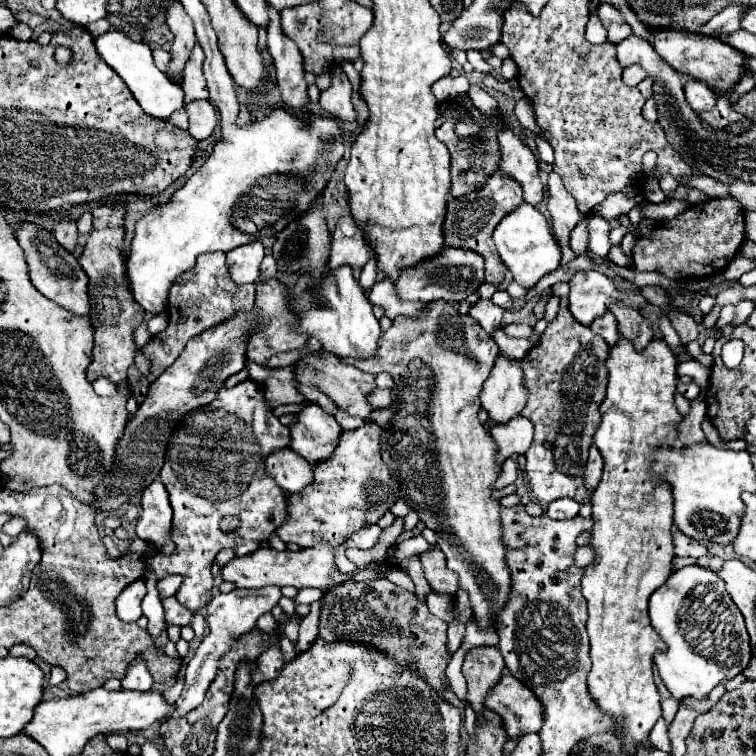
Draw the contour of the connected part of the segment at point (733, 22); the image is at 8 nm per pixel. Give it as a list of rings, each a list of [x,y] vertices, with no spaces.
[[[730,5],[730,7],[726,7],[726,11],[720,11],[718,15],[714,15],[714,19],[710,19],[702,27],[698,27],[698,33],[714,35],[714,33],[738,31],[740,23],[742,23],[742,15],[746,15],[746,11],[750,11],[750,7],[734,7],[734,5]]]

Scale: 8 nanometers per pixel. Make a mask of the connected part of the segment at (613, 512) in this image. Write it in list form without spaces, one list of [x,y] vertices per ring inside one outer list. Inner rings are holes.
[[[618,339],[616,345],[610,349],[608,353],[608,359],[606,359],[606,369],[608,369],[608,387],[606,387],[606,397],[600,405],[600,413],[602,413],[602,423],[600,427],[596,429],[596,435],[594,435],[594,445],[600,449],[602,457],[604,457],[604,471],[602,471],[602,481],[600,485],[594,489],[594,495],[592,495],[592,521],[594,521],[594,527],[592,527],[592,541],[590,545],[594,547],[596,551],[596,557],[594,561],[586,567],[586,573],[582,577],[582,595],[586,597],[588,601],[588,623],[586,623],[586,629],[588,629],[588,637],[590,637],[590,659],[592,659],[592,669],[588,673],[588,689],[590,689],[590,695],[592,699],[598,703],[598,707],[602,711],[606,711],[608,715],[612,717],[624,717],[626,723],[624,723],[624,729],[622,729],[622,745],[624,745],[624,751],[626,753],[636,753],[636,745],[638,743],[644,743],[644,745],[650,745],[648,743],[648,733],[652,731],[652,727],[656,725],[656,721],[662,717],[662,709],[660,709],[660,695],[658,695],[658,689],[656,689],[656,683],[654,683],[654,677],[652,677],[652,655],[658,651],[658,649],[664,649],[666,643],[662,643],[662,637],[654,631],[652,623],[650,623],[650,617],[648,617],[648,599],[650,595],[670,577],[672,573],[672,559],[674,559],[674,541],[672,541],[672,491],[670,491],[670,485],[666,481],[656,481],[654,473],[652,473],[652,467],[654,467],[654,453],[664,447],[664,445],[672,445],[678,437],[676,433],[676,425],[682,421],[682,413],[676,409],[676,403],[674,403],[674,395],[676,395],[676,387],[678,387],[678,375],[676,375],[676,367],[678,367],[678,361],[674,357],[674,353],[670,351],[670,347],[666,345],[664,339],[654,339],[646,349],[638,351],[634,347],[634,343],[630,343],[628,339]]]

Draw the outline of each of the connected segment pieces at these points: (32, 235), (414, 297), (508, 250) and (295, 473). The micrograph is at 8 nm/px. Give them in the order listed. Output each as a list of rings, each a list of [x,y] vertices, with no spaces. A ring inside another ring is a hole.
[[[32,223],[18,225],[16,239],[18,239],[20,247],[24,249],[24,257],[26,257],[28,269],[30,269],[30,281],[34,283],[34,287],[44,297],[52,299],[54,303],[62,305],[64,309],[68,309],[80,317],[88,317],[90,315],[88,275],[82,273],[78,259],[72,253],[68,253],[64,247],[60,247],[50,231],[40,229],[38,225],[32,225]]]
[[[444,249],[438,255],[416,263],[414,267],[406,267],[400,271],[396,281],[396,293],[402,301],[420,301],[430,303],[436,299],[444,299],[450,303],[458,303],[468,295],[476,293],[484,283],[484,259],[474,251],[464,249]]]
[[[522,203],[498,223],[494,231],[494,243],[500,259],[510,269],[514,281],[524,289],[532,289],[544,275],[560,267],[560,259],[562,259],[560,245],[550,233],[550,225],[546,217],[530,203]]]
[[[290,447],[278,449],[266,457],[266,475],[288,493],[302,491],[314,479],[310,463],[300,459],[300,455]]]

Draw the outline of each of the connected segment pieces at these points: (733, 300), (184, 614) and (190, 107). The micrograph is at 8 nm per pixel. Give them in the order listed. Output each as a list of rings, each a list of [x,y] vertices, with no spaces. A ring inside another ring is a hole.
[[[739,282],[735,283],[732,287],[724,288],[727,289],[720,291],[716,295],[716,305],[723,307],[726,304],[737,304],[738,302],[740,302],[740,300],[742,300],[742,285]]]
[[[166,597],[164,601],[164,611],[166,611],[166,623],[176,623],[176,625],[192,625],[194,613],[188,611],[178,603],[176,597]]]
[[[198,99],[198,101],[190,101],[184,105],[186,113],[188,113],[188,131],[192,137],[196,139],[206,139],[208,135],[214,133],[216,125],[218,125],[218,115],[214,105],[208,99]]]

